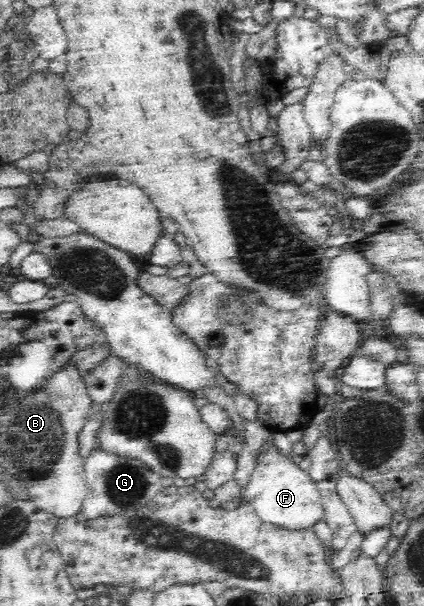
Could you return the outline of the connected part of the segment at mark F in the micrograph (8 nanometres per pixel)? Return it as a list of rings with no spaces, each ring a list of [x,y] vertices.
[[[272,441],[261,444],[250,482],[243,490],[242,500],[249,503],[263,521],[287,529],[313,527],[324,518],[321,494],[306,470],[301,470],[291,455],[281,454]]]

